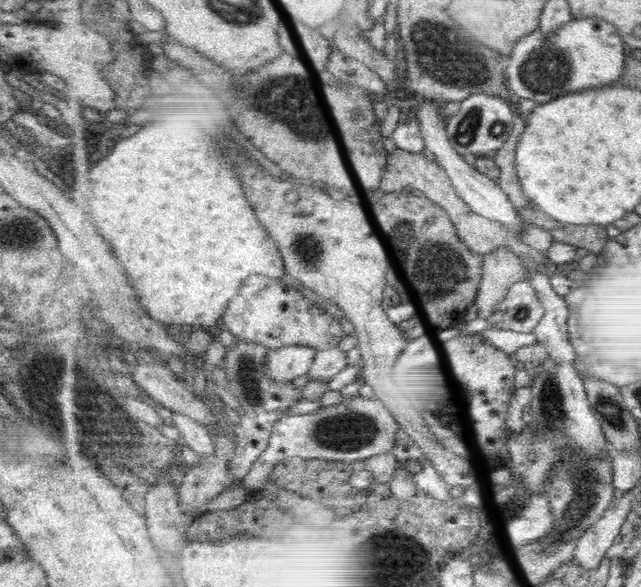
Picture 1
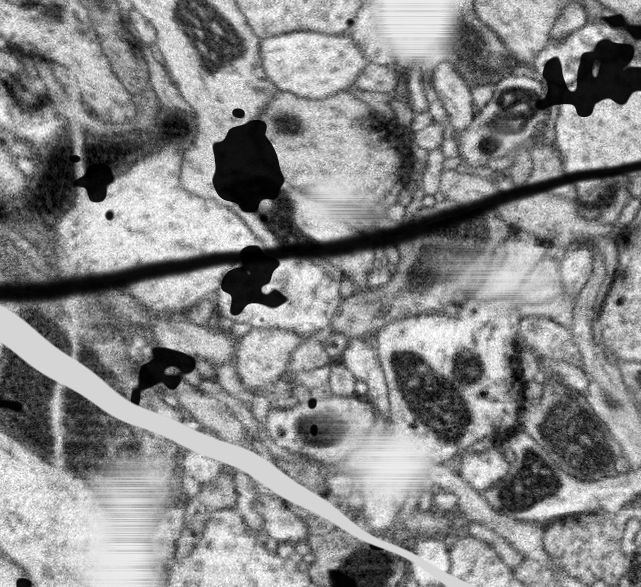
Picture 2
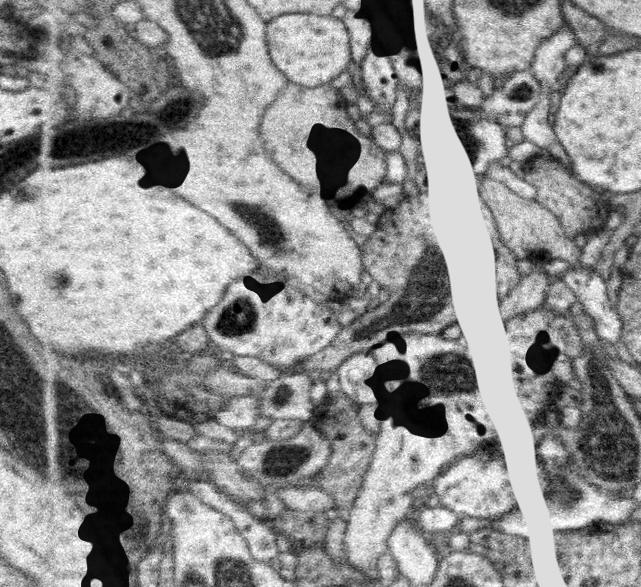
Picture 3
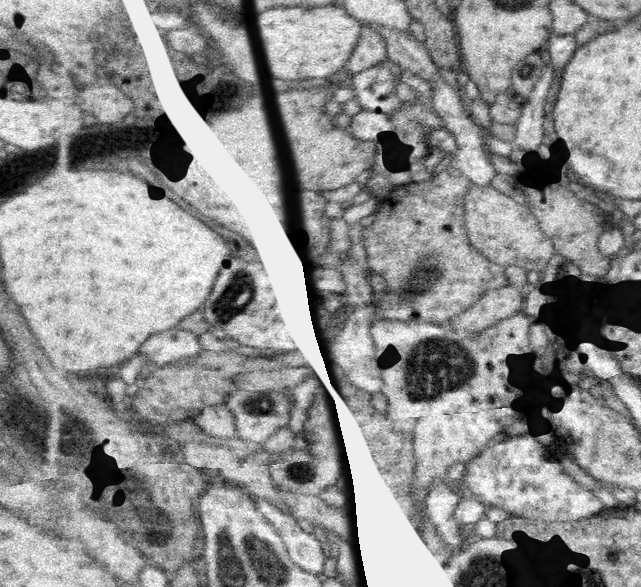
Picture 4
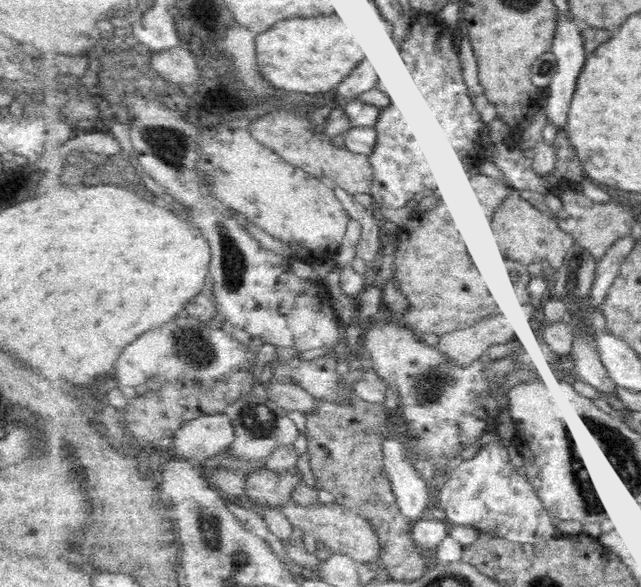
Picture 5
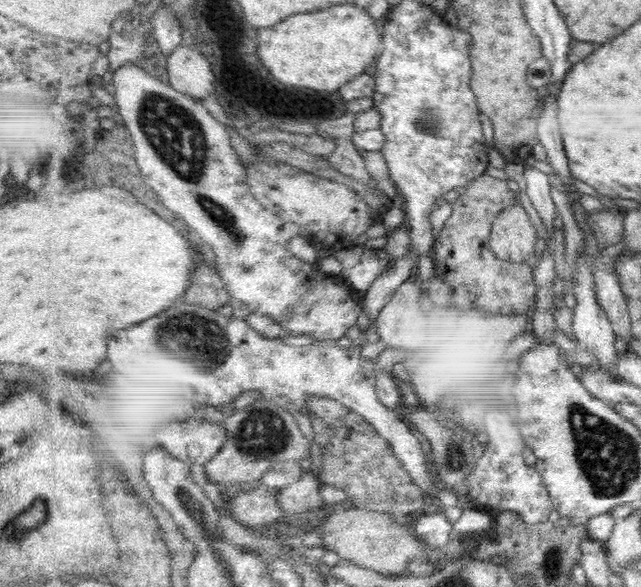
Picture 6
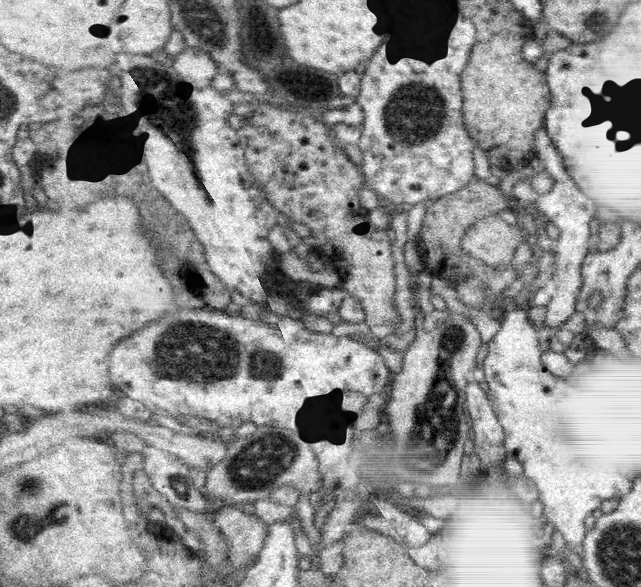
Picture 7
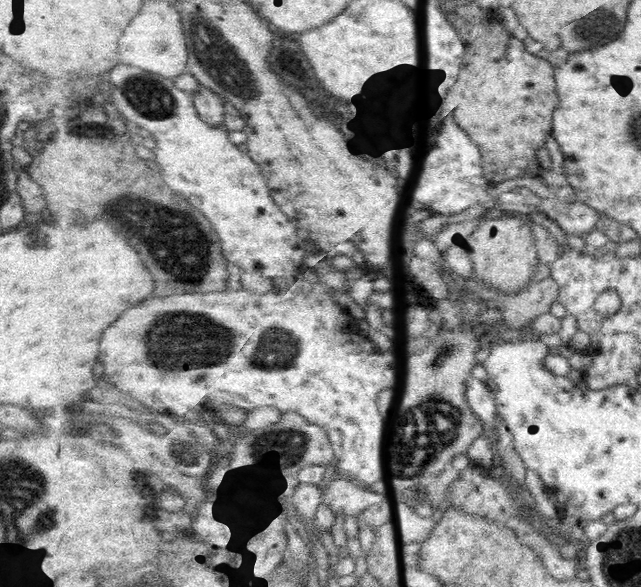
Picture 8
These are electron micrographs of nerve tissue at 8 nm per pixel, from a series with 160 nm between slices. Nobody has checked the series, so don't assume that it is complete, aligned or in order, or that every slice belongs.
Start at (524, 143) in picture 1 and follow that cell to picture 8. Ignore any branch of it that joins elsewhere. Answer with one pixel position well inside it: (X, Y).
(640, 122)

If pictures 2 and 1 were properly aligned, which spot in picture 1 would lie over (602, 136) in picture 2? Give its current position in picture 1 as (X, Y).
(572, 154)

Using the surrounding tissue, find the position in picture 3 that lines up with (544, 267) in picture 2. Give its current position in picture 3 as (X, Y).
(556, 281)

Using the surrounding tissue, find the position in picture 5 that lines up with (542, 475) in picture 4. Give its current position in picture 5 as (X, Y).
(509, 496)

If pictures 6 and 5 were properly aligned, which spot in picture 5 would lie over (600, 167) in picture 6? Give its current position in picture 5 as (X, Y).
(614, 167)

